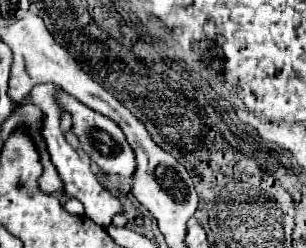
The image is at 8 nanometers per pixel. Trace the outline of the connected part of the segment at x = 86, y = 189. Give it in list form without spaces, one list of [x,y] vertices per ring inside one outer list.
[[[46,82],[46,84],[36,84],[34,90],[30,92],[30,102],[36,104],[36,106],[40,106],[42,112],[44,112],[42,136],[44,136],[46,146],[48,146],[48,152],[50,152],[50,156],[52,156],[56,168],[58,168],[58,174],[60,174],[60,178],[62,178],[62,182],[64,182],[66,194],[68,194],[70,198],[78,198],[78,200],[84,204],[84,208],[86,208],[86,216],[88,216],[90,220],[94,220],[98,226],[106,228],[106,226],[110,226],[112,218],[124,210],[124,208],[122,208],[122,202],[120,202],[110,190],[106,190],[104,186],[98,184],[96,174],[92,172],[92,166],[90,166],[88,162],[84,162],[84,160],[78,156],[78,152],[70,146],[70,142],[66,140],[66,136],[64,136],[64,132],[62,132],[62,128],[60,128],[62,108],[58,106],[58,92],[60,92],[60,88],[58,88],[56,84],[50,84],[50,82]]]

